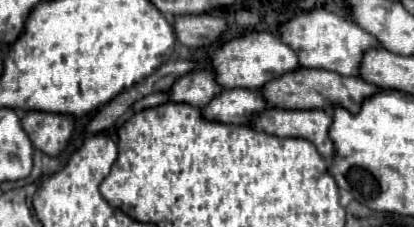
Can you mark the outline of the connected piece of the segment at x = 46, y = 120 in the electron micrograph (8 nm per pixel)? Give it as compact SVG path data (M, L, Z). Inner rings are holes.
M27 111L21 119L21 127L33 141L35 149L49 157L57 157L73 133L73 119L57 113Z

